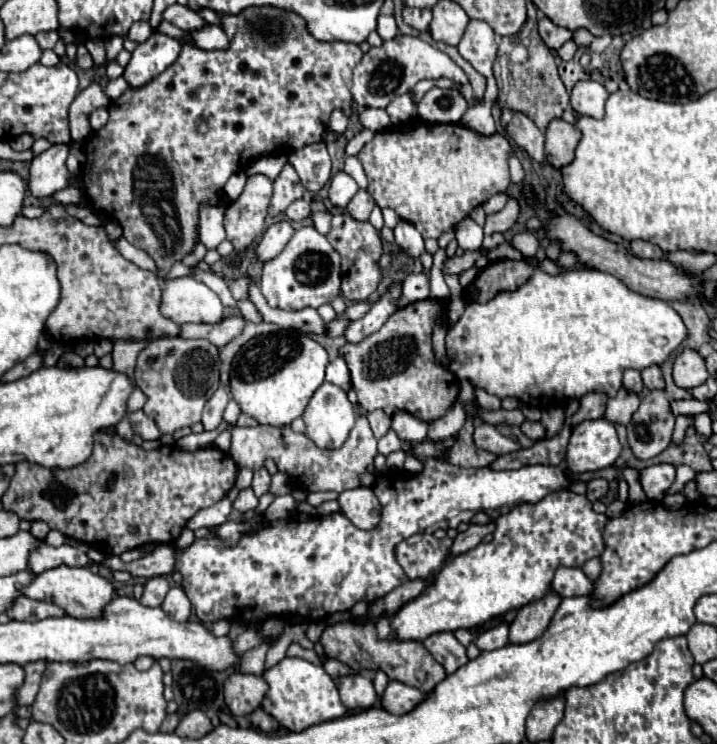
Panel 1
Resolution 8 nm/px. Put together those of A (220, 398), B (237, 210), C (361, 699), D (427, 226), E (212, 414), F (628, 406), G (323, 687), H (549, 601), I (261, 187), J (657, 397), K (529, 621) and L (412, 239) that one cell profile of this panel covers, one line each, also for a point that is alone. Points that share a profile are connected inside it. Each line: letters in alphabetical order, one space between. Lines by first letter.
A E
B I
C
D
F
G
H K
J
L

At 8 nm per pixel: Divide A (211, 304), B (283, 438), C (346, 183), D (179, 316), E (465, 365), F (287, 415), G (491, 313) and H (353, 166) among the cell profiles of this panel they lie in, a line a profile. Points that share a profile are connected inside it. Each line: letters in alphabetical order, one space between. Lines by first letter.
A D
B
C
E G
F
H

